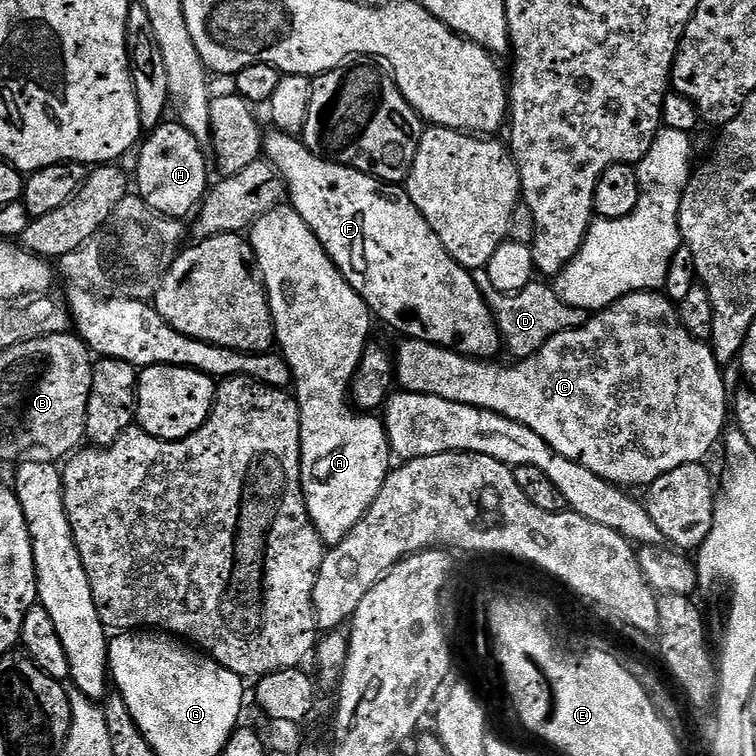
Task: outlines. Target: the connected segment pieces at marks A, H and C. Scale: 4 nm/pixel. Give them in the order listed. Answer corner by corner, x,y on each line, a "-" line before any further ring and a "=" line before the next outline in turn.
281,206
270,210
266,214
262,214
262,218
258,218
252,223
250,229
250,243
256,261
260,267
260,272
264,276
264,289
268,291
268,301
270,302
270,310
272,311
272,321
276,327
276,344
278,345
279,355
283,356
284,361
288,364
288,369
292,372
294,381
294,399
298,410
300,411
301,420
301,490
305,496
306,510
308,511
311,523
315,526
318,534
321,536
321,542
325,546
331,546
342,542
346,538
346,534
350,534
350,530
359,522
366,514
366,510
374,502
374,498
378,498
378,494
382,490
384,480
390,471
389,441
385,423
379,415
361,414
350,403
350,389
352,386
352,375
358,366
358,362
364,353
364,345
369,343
370,336
368,331
372,328
374,317
368,307
368,304
361,298
358,293
350,286
350,282
346,282
346,278
338,270
335,262
328,257
328,251
322,246
322,242
314,234
314,230
310,230
310,226
306,226
306,222
297,214
295,208
291,206
=
165,122
151,129
143,137
138,148
139,152
140,157
136,160
136,176
134,172
134,188
144,199
146,206
158,210
158,214
177,218
191,217
208,195
210,187
210,179
208,180
210,160
206,155
205,145
200,144
198,138
194,138
194,134
190,134
190,130
186,130
183,124
=
653,290
651,292
632,292
629,296
623,296
618,302
595,313
580,328
567,329
558,333
557,336
550,337
533,356
521,359
519,362
512,362
509,368
504,364
496,364
500,362
463,356
460,352
454,352
450,348
440,348
437,344
428,344
424,340
404,338
401,339
400,349
395,349
394,352
394,376
403,391
436,395
438,398
449,399
450,402
493,411
494,414
521,423
522,426
534,430
542,438
542,441
548,443
562,458
584,466
586,470
593,471
594,474
608,480
612,485
641,484
641,486
647,486
653,484
662,474
666,474
670,470
678,470
678,466
707,461
708,451
715,444
717,447
721,443
726,425
730,420
730,392
728,396
727,390
724,389
724,376
720,373
723,372
722,365
716,361
711,347
705,341
695,340
681,326
677,305
673,301
671,304
666,297
660,295
664,294

